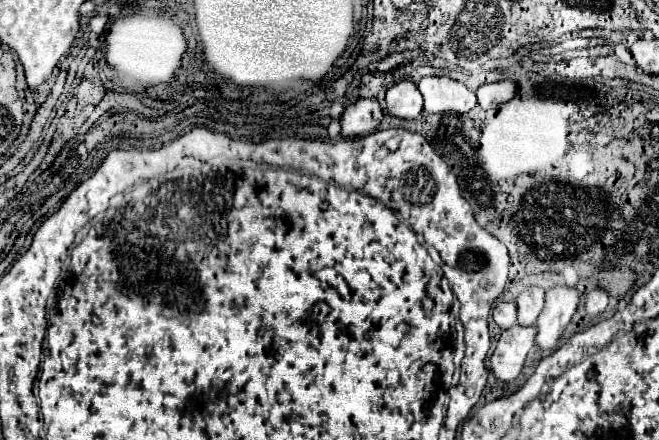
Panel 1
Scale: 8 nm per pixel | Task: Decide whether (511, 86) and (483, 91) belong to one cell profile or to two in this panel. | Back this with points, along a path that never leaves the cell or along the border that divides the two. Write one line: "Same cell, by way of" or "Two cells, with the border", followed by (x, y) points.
Same cell, by way of (497, 91)

